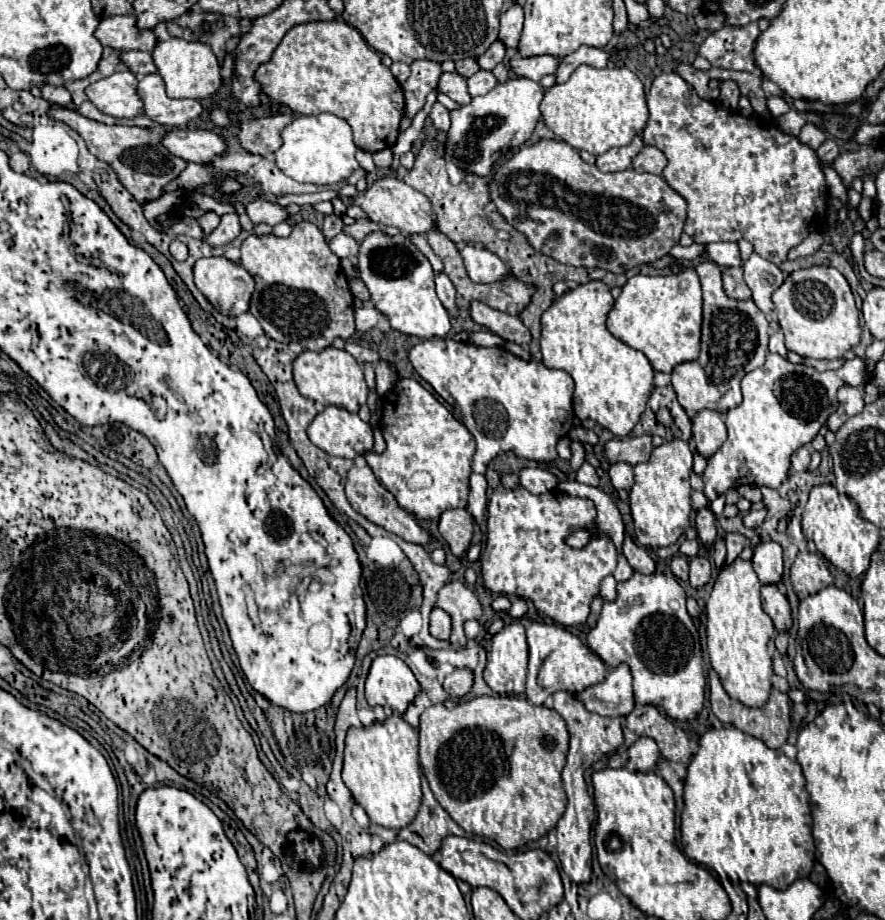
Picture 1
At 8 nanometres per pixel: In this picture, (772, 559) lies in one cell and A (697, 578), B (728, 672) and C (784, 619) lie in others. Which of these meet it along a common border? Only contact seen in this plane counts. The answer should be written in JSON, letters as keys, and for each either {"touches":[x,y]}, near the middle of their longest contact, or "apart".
{"A":"apart","B":{"touches":[755,572]},"C":{"touches":[768,584]}}

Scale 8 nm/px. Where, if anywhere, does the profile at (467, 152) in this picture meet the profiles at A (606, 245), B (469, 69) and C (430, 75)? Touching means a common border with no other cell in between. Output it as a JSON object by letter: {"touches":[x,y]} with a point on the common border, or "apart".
{"A":{"touches":[518,147]},"B":"apart","C":"apart"}

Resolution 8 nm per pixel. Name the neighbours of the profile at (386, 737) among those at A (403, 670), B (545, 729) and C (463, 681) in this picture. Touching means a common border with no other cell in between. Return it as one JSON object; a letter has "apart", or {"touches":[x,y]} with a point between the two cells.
{"A":{"touches":[396,711]},"B":{"touches":[418,751]},"C":"apart"}

